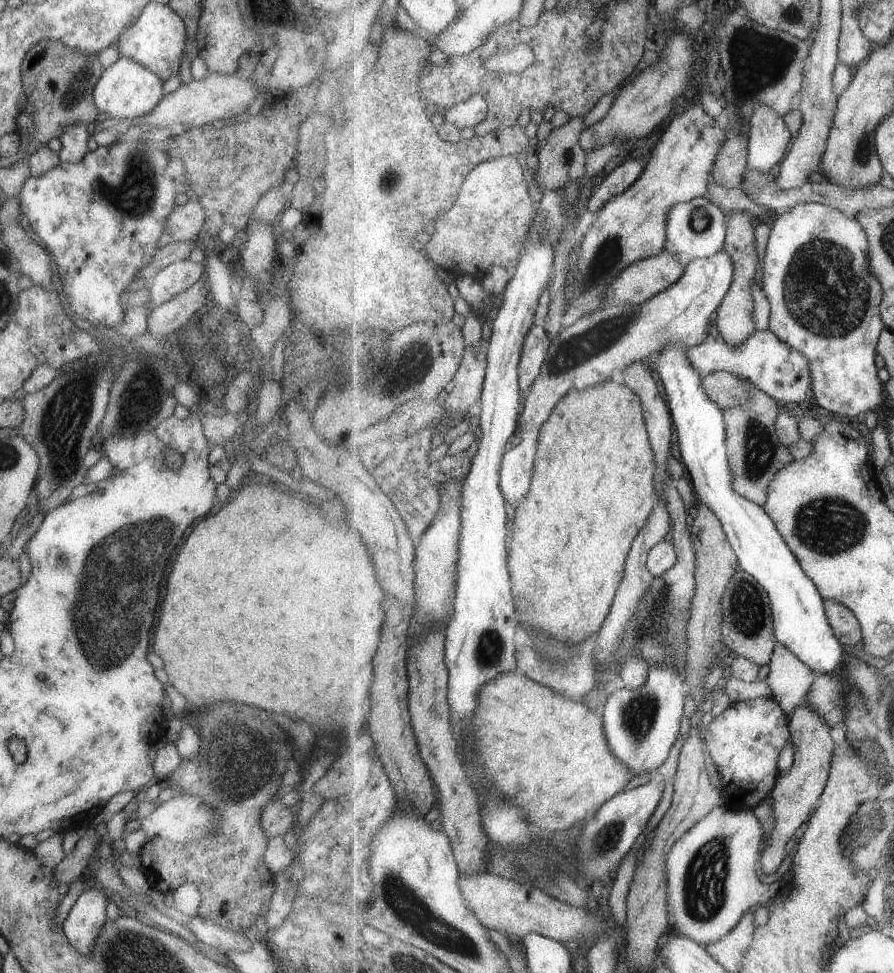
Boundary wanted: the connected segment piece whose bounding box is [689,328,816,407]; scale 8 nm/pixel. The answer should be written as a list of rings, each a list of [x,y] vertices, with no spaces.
[[[763,328],[749,336],[747,342],[733,346],[724,339],[713,339],[710,335],[701,344],[689,348],[689,360],[693,368],[701,375],[709,375],[716,371],[728,371],[737,377],[753,382],[757,388],[768,396],[775,398],[779,404],[797,404],[807,407],[815,406],[813,378],[809,370],[809,360],[773,334],[773,330]]]

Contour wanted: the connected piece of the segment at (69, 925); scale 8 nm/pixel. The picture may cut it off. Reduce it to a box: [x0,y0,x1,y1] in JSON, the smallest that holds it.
[62,886,111,954]

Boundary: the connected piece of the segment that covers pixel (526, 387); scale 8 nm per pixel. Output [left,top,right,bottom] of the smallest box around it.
[519,322,552,395]

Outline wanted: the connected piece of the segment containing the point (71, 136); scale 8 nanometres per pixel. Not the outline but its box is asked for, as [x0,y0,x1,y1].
[59,124,90,164]

